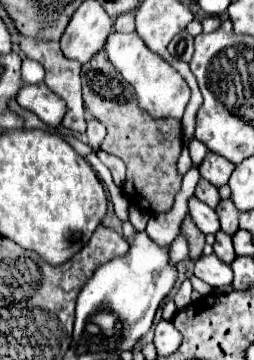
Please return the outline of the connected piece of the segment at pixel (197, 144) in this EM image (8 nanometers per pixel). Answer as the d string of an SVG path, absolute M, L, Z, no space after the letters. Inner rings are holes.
M196 138L191 139L188 148L192 159L192 166L199 166L208 153L208 149L202 142L196 140Z

